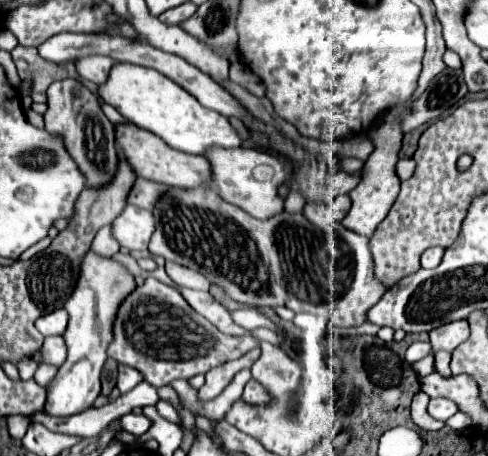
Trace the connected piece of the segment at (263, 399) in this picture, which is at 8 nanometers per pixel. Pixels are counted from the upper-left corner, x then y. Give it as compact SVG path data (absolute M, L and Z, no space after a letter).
M250 382L248 388L246 388L246 394L244 394L244 400L252 406L268 406L268 402L272 400L270 394L256 382Z

